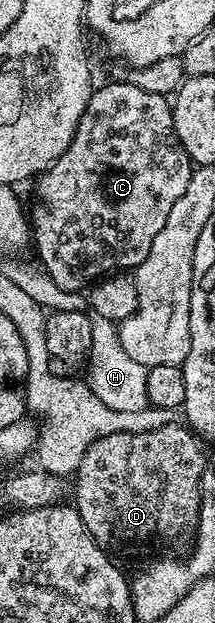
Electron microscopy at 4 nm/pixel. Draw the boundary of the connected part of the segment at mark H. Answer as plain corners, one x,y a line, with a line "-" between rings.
95,315
91,322
92,343
87,358
86,383
90,391
114,411
138,412
149,407
147,396
147,374
149,367
132,359
119,342
115,321

